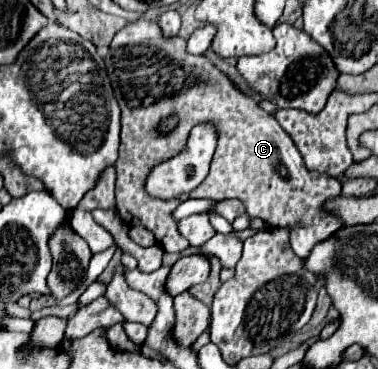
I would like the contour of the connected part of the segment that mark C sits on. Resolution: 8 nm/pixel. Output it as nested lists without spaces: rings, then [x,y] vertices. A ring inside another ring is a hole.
[[[145,18],[125,26],[115,34],[109,54],[105,58],[107,64],[107,74],[111,78],[115,98],[121,106],[121,146],[119,146],[119,158],[115,164],[117,170],[117,212],[121,220],[129,226],[145,226],[155,234],[157,244],[165,248],[165,252],[183,252],[189,248],[189,242],[179,234],[177,224],[179,220],[173,218],[173,210],[189,200],[189,198],[213,198],[213,200],[225,200],[225,198],[237,198],[245,204],[247,214],[253,218],[261,218],[269,222],[269,226],[293,226],[291,230],[291,246],[299,258],[307,258],[309,252],[313,250],[315,244],[331,238],[341,226],[343,220],[337,214],[327,212],[323,206],[329,198],[335,198],[341,194],[341,182],[337,190],[337,178],[331,178],[329,174],[319,174],[319,172],[309,172],[305,168],[305,162],[295,146],[295,142],[289,138],[289,134],[279,126],[273,114],[265,112],[259,108],[259,104],[243,94],[221,70],[217,70],[209,58],[193,56],[187,52],[187,40],[181,36],[175,38],[163,38],[157,22],[149,22]],[[171,116],[179,116],[179,126],[167,136],[167,138],[155,138],[155,126]],[[205,120],[213,120],[219,126],[219,146],[217,154],[221,160],[215,160],[211,164],[211,174],[187,195],[182,195],[175,200],[157,200],[145,192],[145,180],[149,172],[165,162],[167,158],[179,154],[183,150],[191,129]]]

